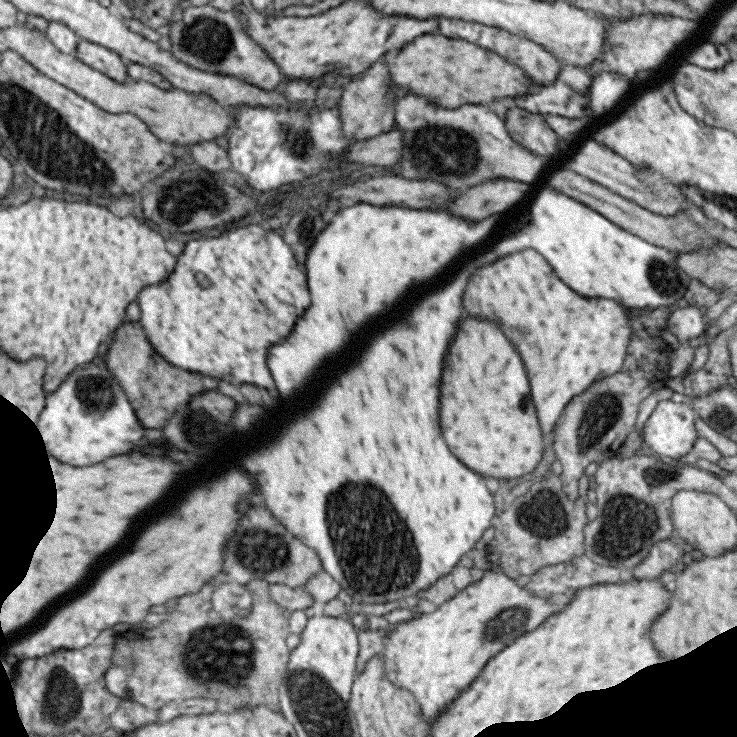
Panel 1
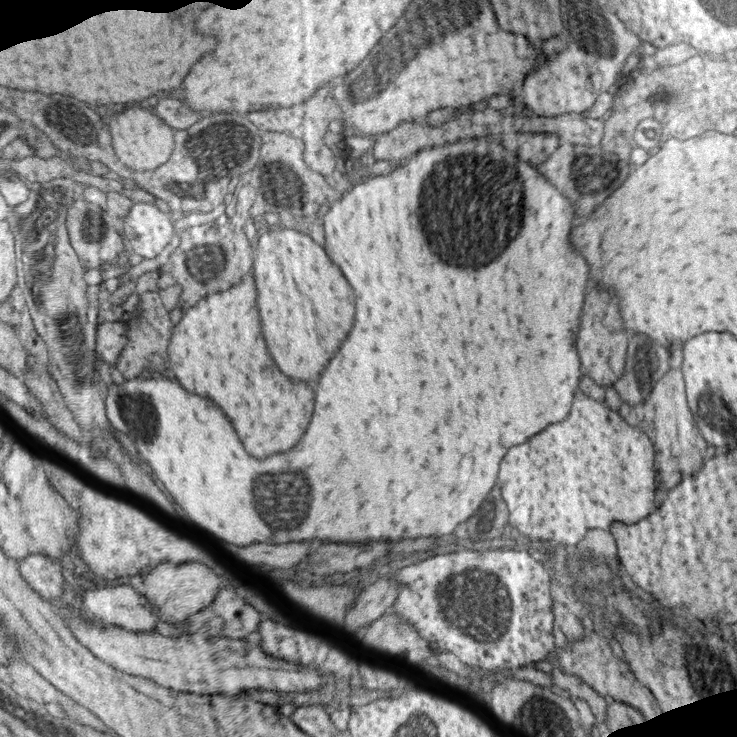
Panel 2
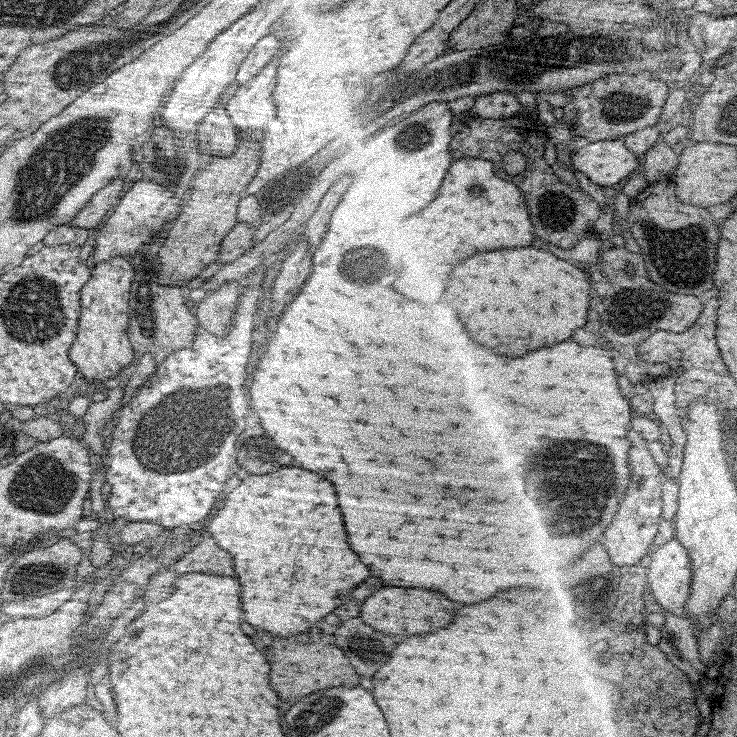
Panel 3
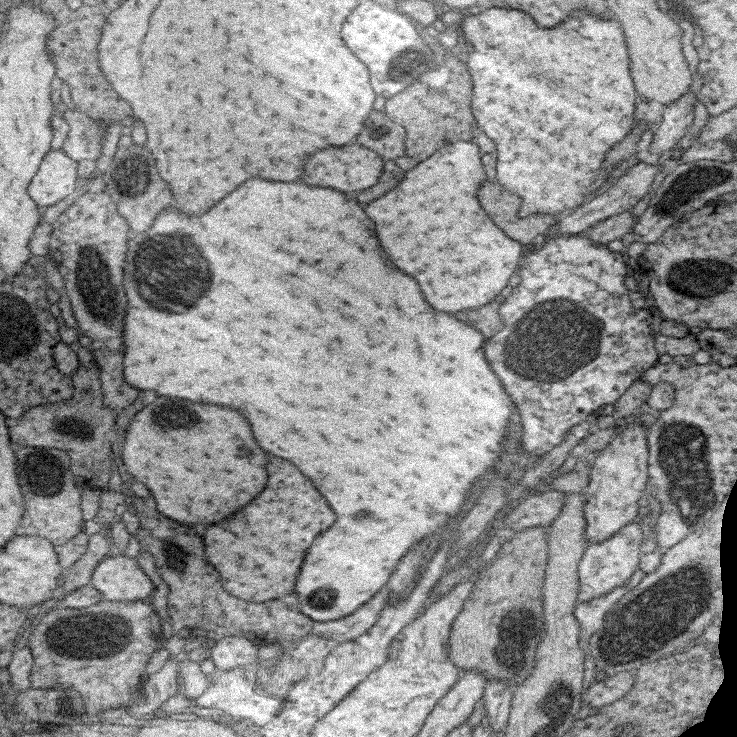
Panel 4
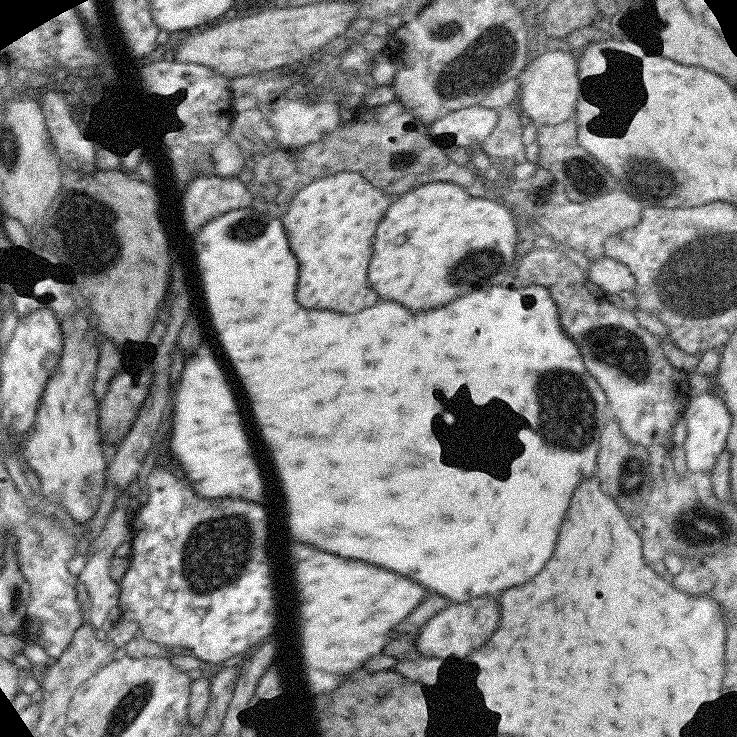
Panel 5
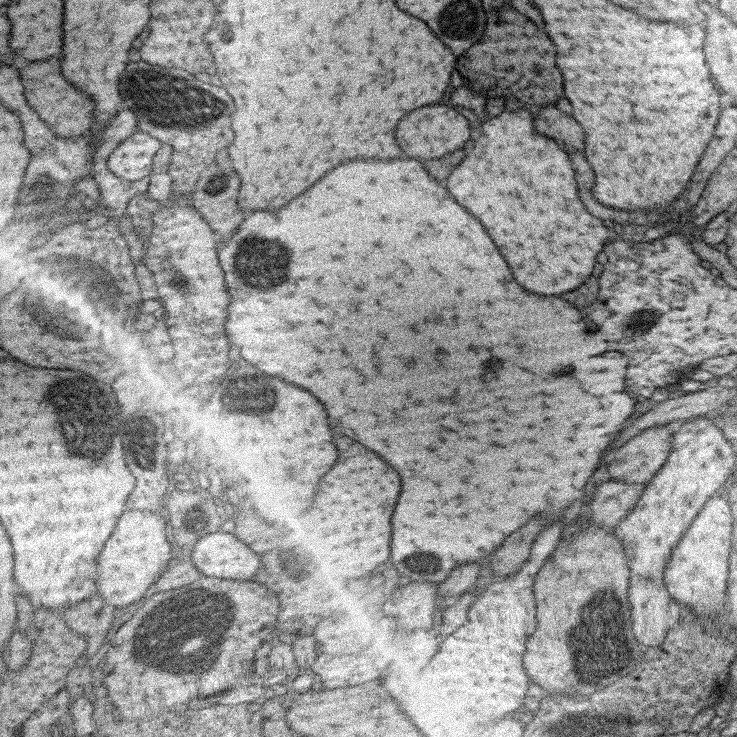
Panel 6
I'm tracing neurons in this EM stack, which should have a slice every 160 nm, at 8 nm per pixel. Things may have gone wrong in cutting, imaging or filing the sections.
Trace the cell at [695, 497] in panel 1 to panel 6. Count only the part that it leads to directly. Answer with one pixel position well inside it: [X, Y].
[134, 558]

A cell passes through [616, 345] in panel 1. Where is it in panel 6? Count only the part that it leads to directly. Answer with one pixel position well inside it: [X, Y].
[347, 531]

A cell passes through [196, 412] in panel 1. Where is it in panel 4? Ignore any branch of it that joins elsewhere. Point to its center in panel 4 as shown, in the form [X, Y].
[390, 138]

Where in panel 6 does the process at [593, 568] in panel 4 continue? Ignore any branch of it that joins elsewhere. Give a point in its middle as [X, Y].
[699, 570]

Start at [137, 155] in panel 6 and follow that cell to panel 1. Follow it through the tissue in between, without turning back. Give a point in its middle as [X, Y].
[316, 699]

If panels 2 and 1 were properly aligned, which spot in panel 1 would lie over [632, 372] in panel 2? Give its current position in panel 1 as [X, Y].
[215, 408]

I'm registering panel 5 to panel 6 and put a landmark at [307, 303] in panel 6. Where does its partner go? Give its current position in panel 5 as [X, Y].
[498, 384]

